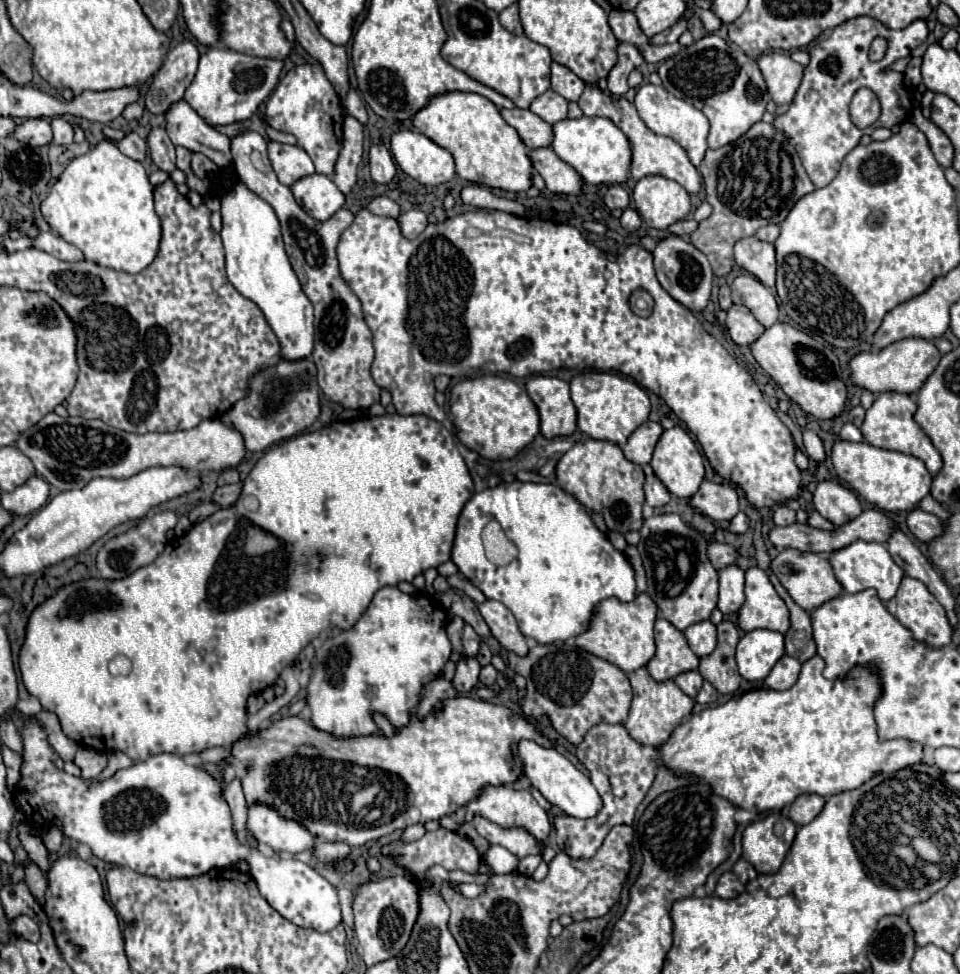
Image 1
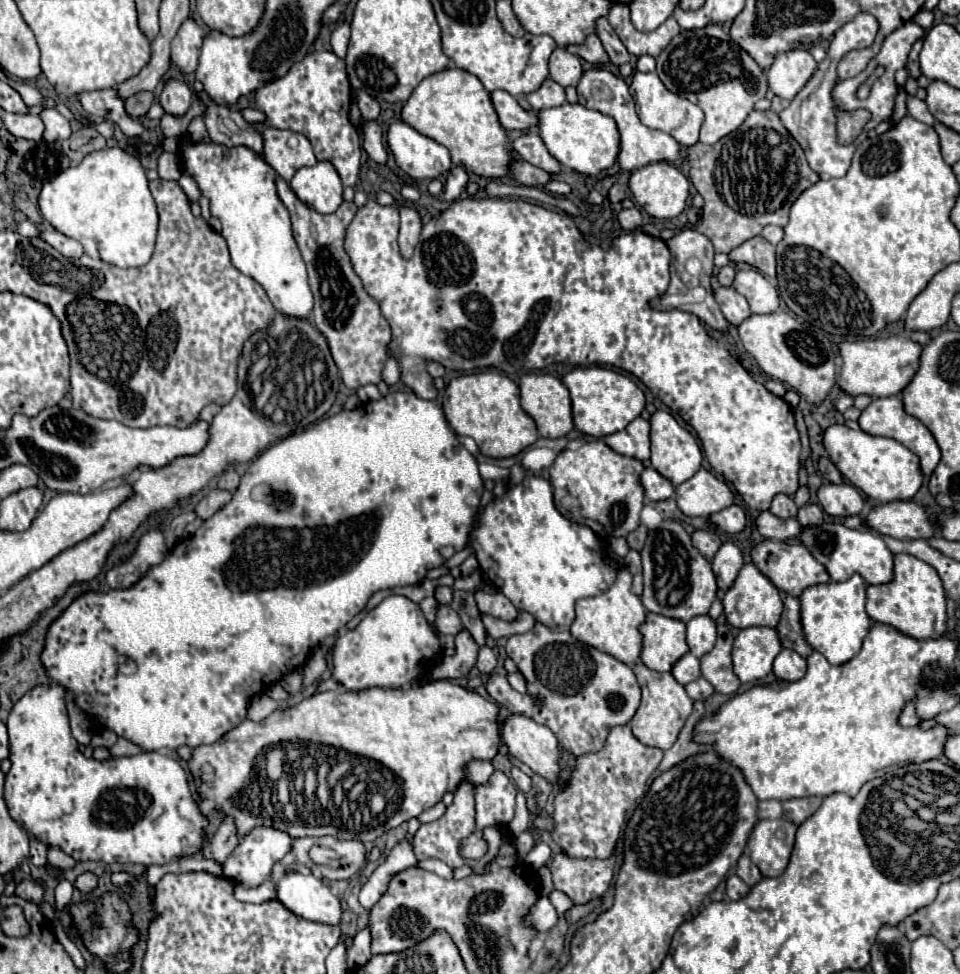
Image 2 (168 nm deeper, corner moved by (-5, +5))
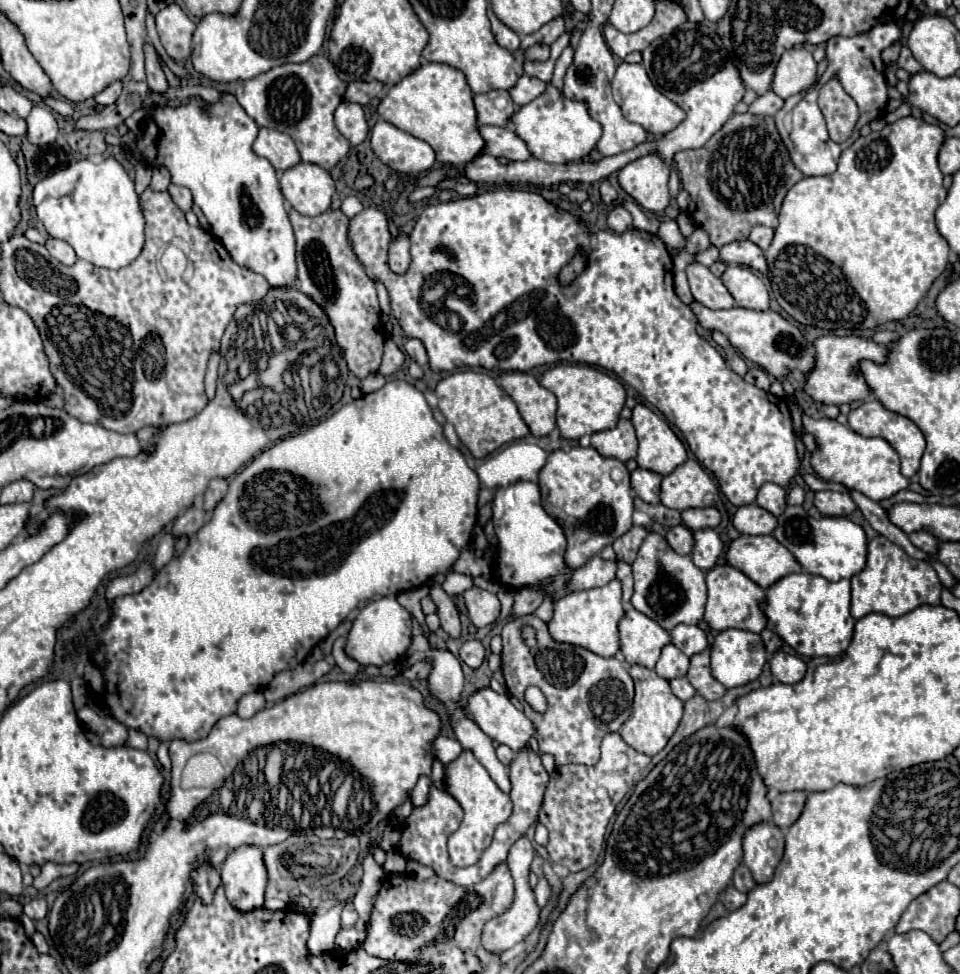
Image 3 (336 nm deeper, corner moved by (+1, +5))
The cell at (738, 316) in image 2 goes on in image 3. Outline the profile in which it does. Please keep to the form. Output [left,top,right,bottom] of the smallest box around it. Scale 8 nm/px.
[686,263,734,309]

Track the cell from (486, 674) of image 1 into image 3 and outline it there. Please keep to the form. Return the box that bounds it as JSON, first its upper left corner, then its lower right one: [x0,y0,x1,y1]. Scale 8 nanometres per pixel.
[458,639,484,667]

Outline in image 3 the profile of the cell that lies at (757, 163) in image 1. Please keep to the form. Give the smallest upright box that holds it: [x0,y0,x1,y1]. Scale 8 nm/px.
[674,113,804,249]

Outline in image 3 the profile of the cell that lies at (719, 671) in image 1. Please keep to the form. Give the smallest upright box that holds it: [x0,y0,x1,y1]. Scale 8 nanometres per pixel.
[686,647,726,701]

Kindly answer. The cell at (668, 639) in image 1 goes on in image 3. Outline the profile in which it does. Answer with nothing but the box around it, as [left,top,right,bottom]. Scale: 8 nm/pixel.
[618,603,670,669]

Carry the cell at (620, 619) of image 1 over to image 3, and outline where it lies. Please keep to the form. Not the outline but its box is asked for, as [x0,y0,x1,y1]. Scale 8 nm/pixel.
[548,579,624,657]

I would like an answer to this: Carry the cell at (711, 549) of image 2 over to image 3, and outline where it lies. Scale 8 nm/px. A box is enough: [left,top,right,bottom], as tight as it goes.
[666,525,692,555]

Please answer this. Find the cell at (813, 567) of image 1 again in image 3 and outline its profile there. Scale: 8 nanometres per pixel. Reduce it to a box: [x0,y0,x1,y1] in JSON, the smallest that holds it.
[726,535,802,589]

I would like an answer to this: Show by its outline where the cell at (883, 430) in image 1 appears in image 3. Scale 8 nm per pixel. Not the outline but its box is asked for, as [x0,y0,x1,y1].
[848,399,926,479]

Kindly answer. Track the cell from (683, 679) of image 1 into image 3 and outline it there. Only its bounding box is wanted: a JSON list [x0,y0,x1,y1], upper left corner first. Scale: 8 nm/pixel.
[654,643,690,681]

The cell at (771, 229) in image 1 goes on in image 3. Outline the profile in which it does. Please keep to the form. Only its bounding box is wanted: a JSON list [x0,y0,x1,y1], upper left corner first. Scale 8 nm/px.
[750,225,774,251]

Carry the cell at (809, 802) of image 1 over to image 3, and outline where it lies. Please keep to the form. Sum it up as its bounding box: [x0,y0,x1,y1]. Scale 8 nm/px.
[772,791,808,831]

